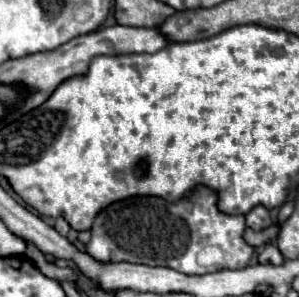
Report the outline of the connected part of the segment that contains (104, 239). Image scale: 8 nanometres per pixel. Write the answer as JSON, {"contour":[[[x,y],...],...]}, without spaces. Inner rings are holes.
{"contour":[[[205,185],[195,187],[193,209],[187,211],[183,201],[167,203],[161,197],[129,197],[107,205],[93,221],[91,241],[85,245],[89,255],[95,259],[163,265],[189,275],[203,275],[219,269],[245,269],[253,257],[253,247],[243,239],[245,215],[227,215],[217,209],[217,191]],[[215,245],[223,253],[223,263],[203,267],[197,263],[197,253],[203,247]]]}

